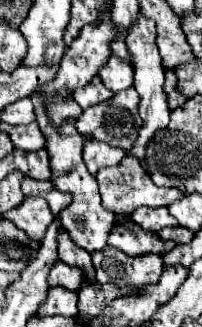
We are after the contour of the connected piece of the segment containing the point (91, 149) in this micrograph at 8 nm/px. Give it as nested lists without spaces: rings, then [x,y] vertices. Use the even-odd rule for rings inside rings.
[[[87,141],[85,147],[83,147],[83,161],[87,165],[87,171],[91,175],[95,175],[101,167],[111,167],[111,165],[117,165],[121,163],[121,159],[125,157],[127,153],[119,147],[111,147],[107,143],[99,143],[99,141]]]

